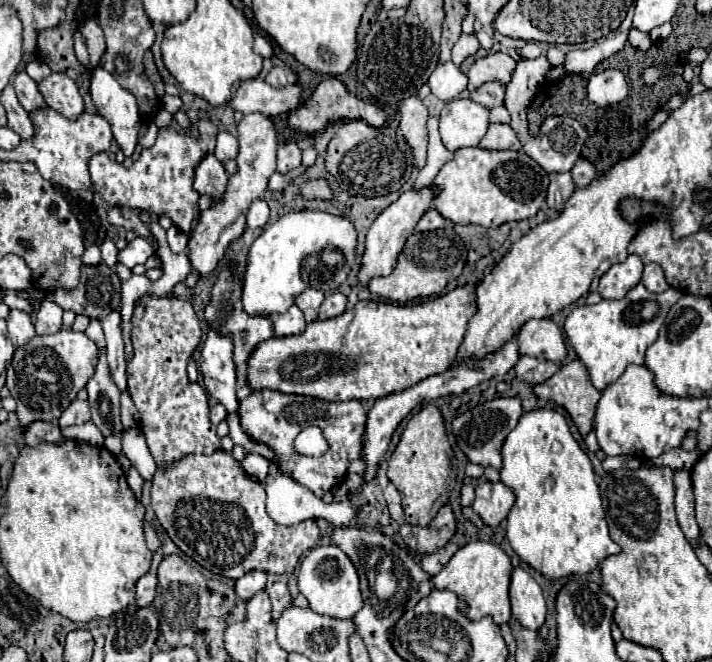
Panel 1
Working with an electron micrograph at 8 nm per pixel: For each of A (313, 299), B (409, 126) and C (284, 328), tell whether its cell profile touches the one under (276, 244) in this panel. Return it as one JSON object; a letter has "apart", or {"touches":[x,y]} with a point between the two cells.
{"A":{"touches":[300,293]},"B":"apart","C":{"touches":[280,312]}}

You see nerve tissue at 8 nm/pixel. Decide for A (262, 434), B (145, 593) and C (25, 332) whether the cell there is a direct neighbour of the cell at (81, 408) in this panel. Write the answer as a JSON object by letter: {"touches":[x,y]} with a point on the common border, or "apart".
{"A":"apart","B":"apart","C":"apart"}

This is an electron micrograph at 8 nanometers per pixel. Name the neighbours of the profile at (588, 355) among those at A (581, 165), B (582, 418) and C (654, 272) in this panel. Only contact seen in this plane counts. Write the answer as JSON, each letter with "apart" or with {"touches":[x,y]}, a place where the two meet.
{"A":"apart","B":{"touches":[588,375]},"C":{"touches":[653,291]}}

